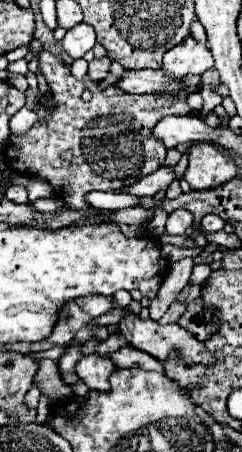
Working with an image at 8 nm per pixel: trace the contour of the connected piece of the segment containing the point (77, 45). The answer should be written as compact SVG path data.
M78 23L72 29L66 31L64 39L60 41L62 49L72 57L72 59L80 59L84 57L86 51L90 51L96 43L96 33L88 23Z

